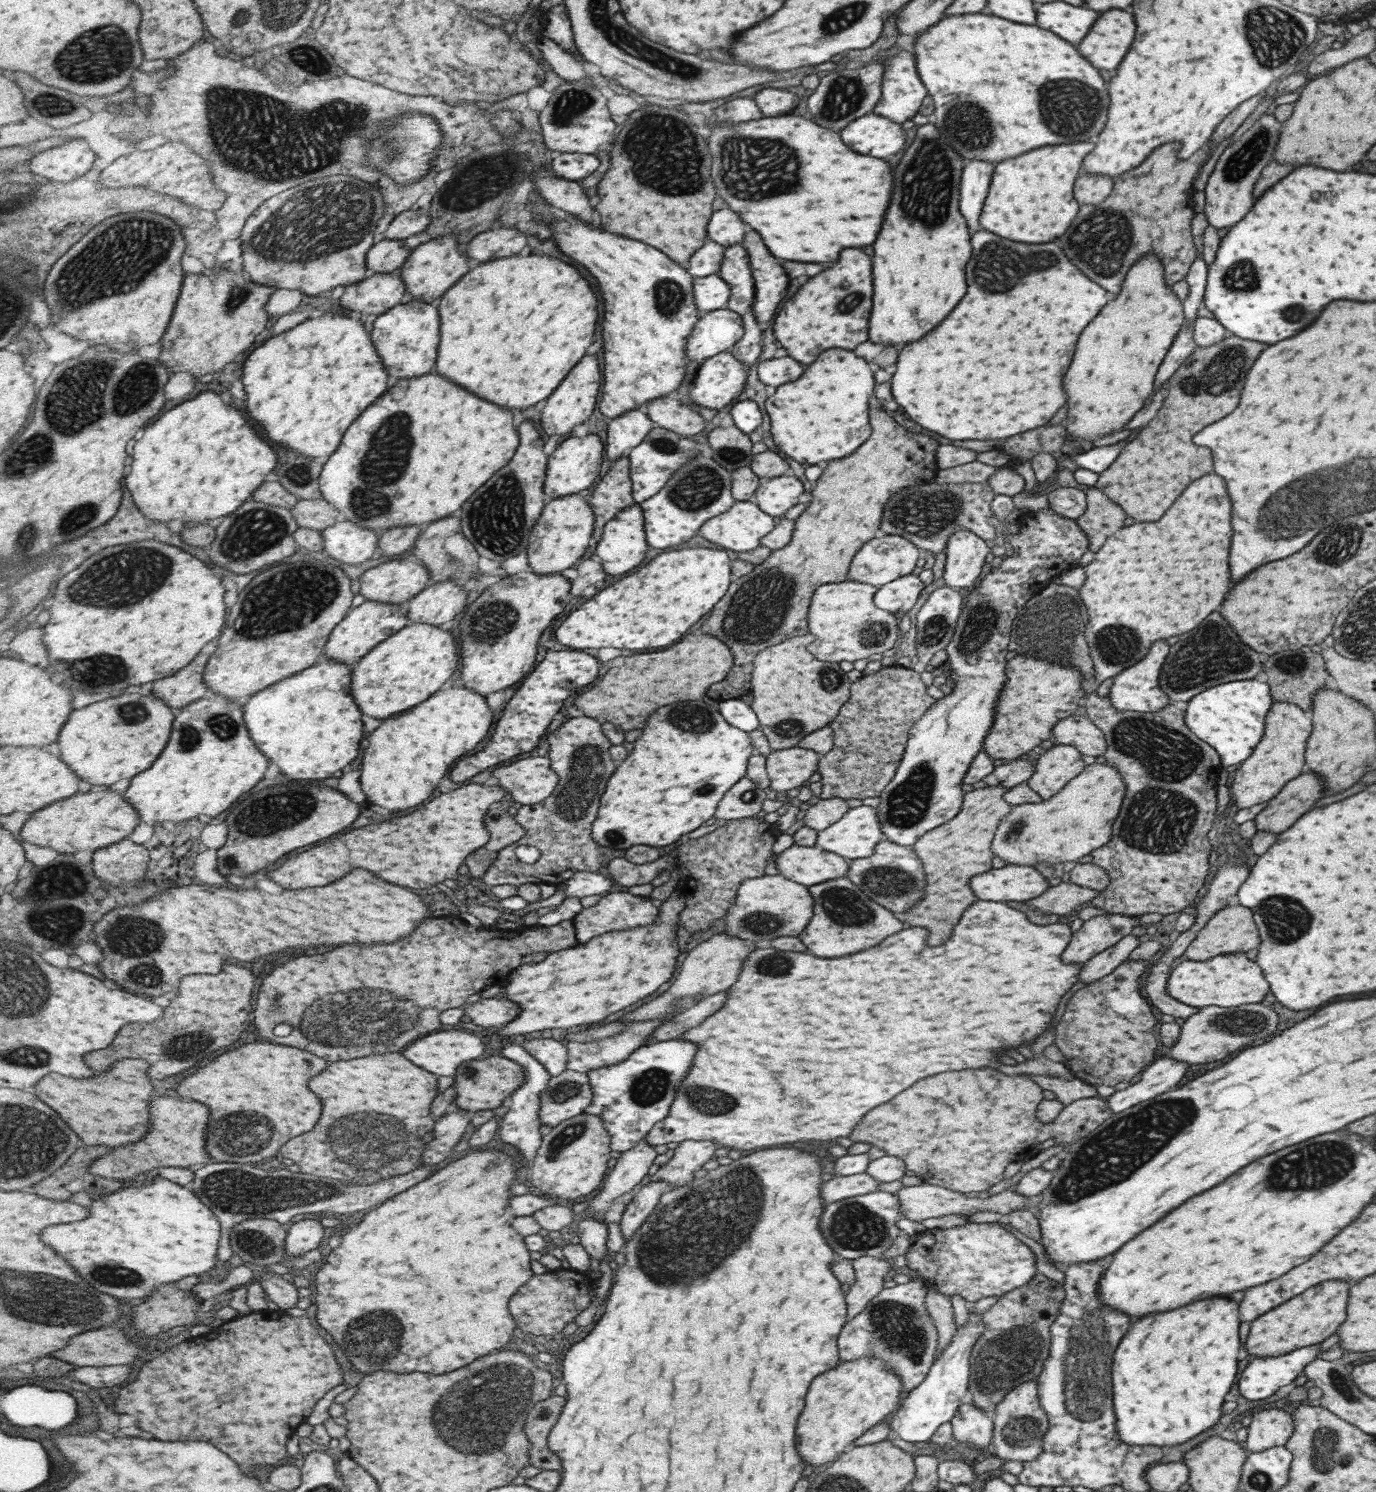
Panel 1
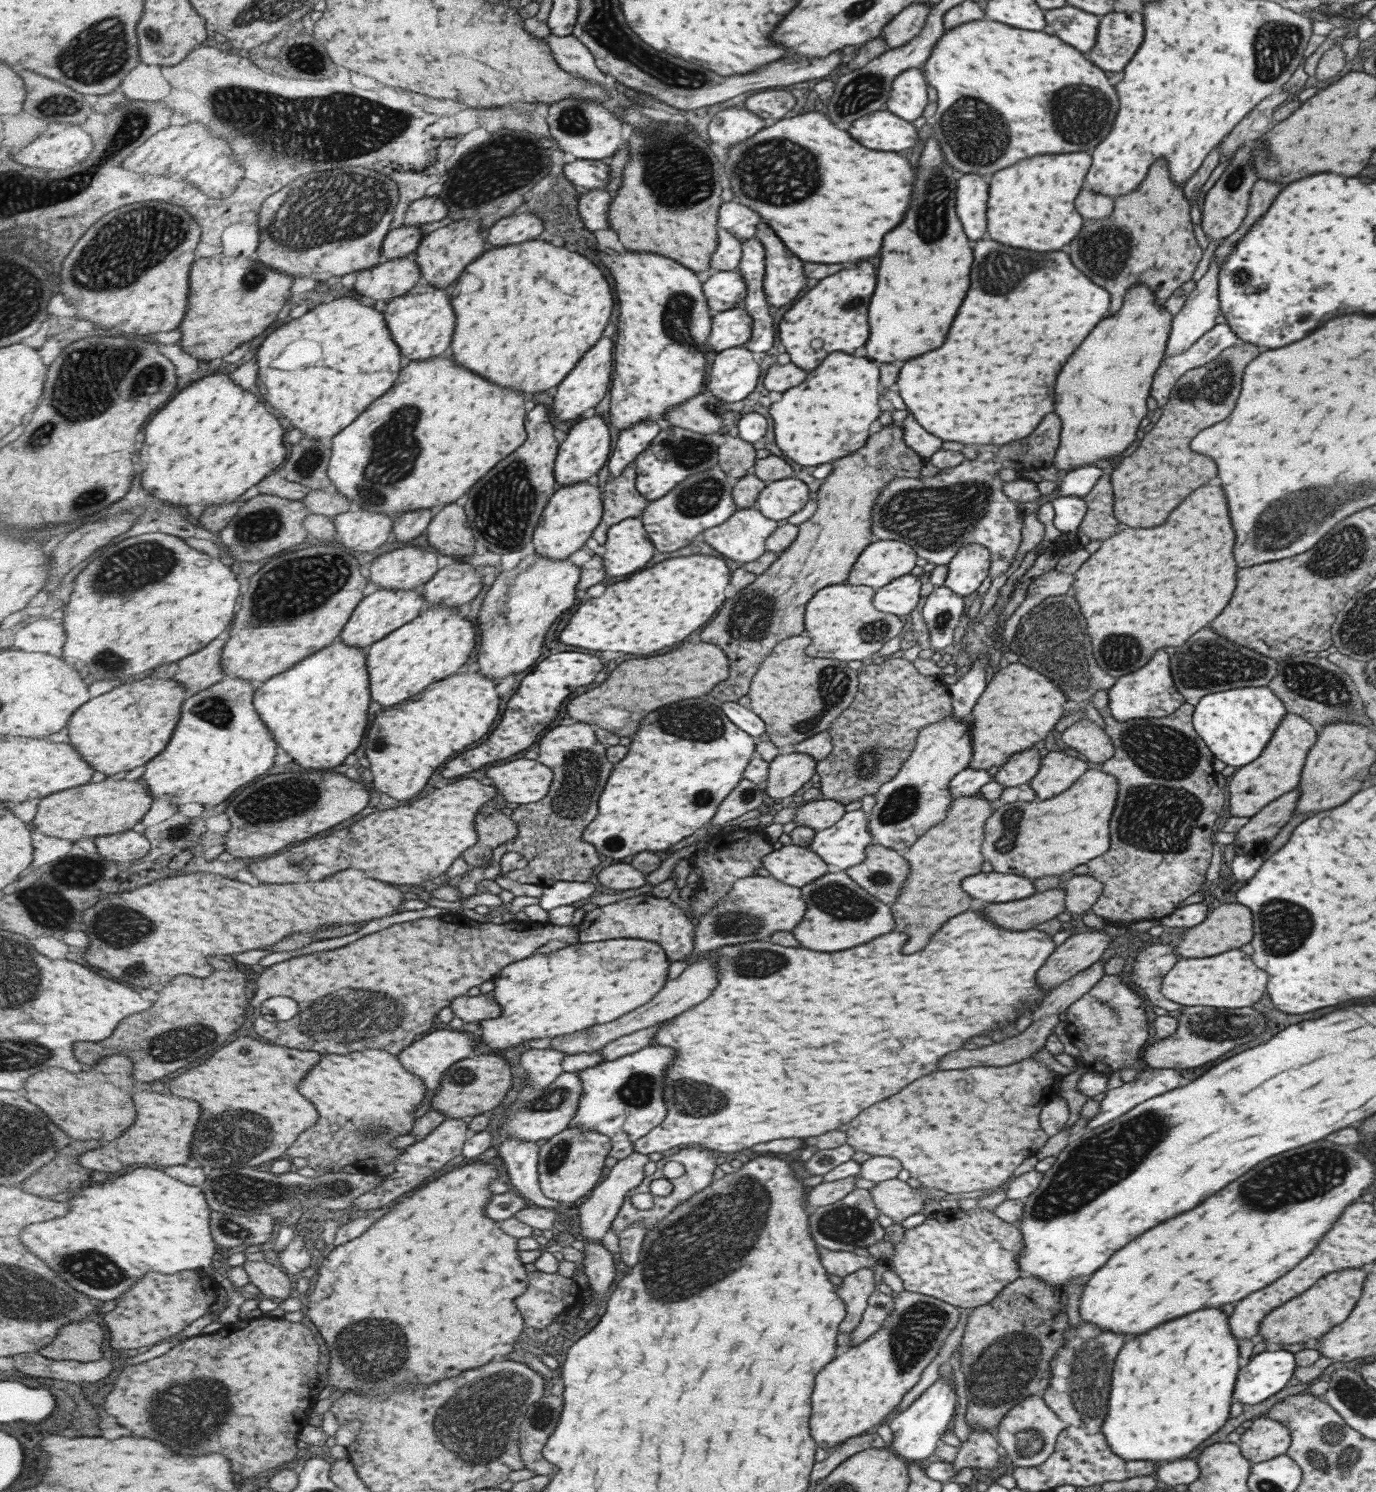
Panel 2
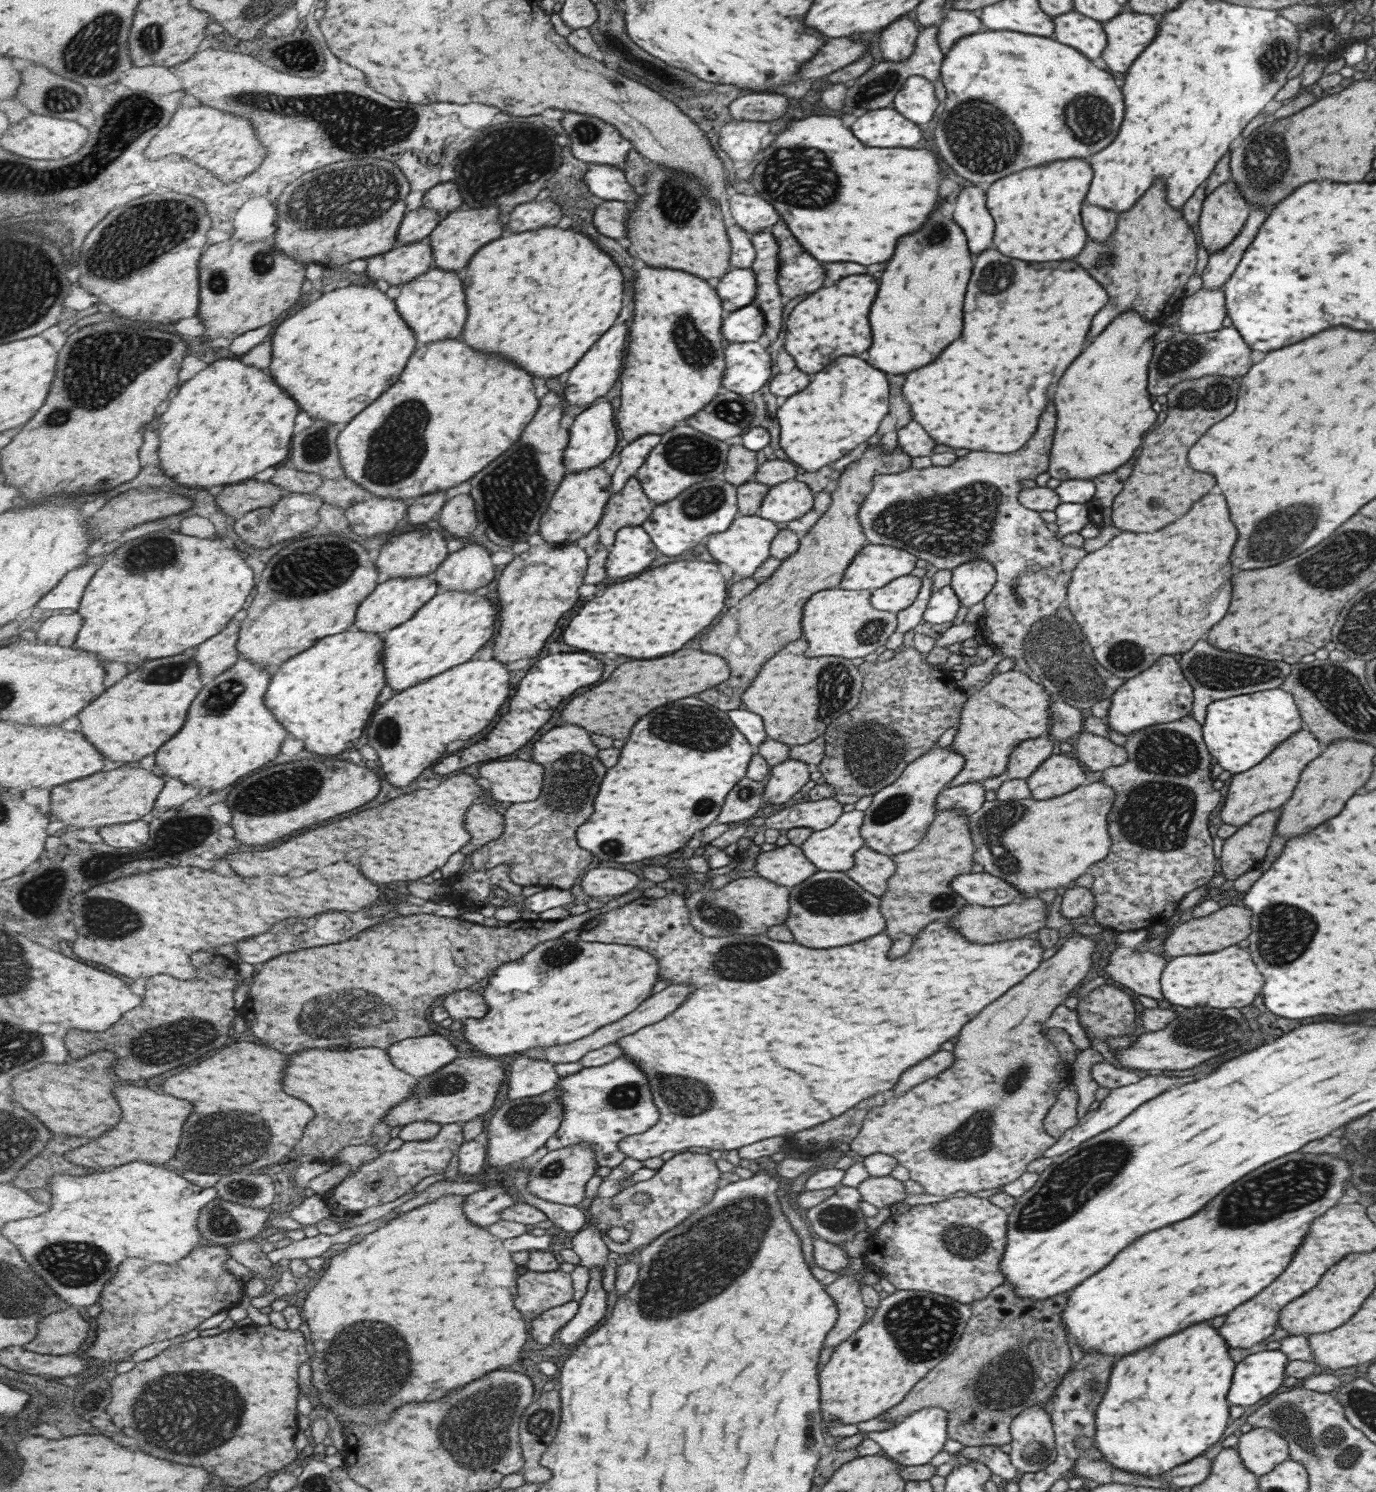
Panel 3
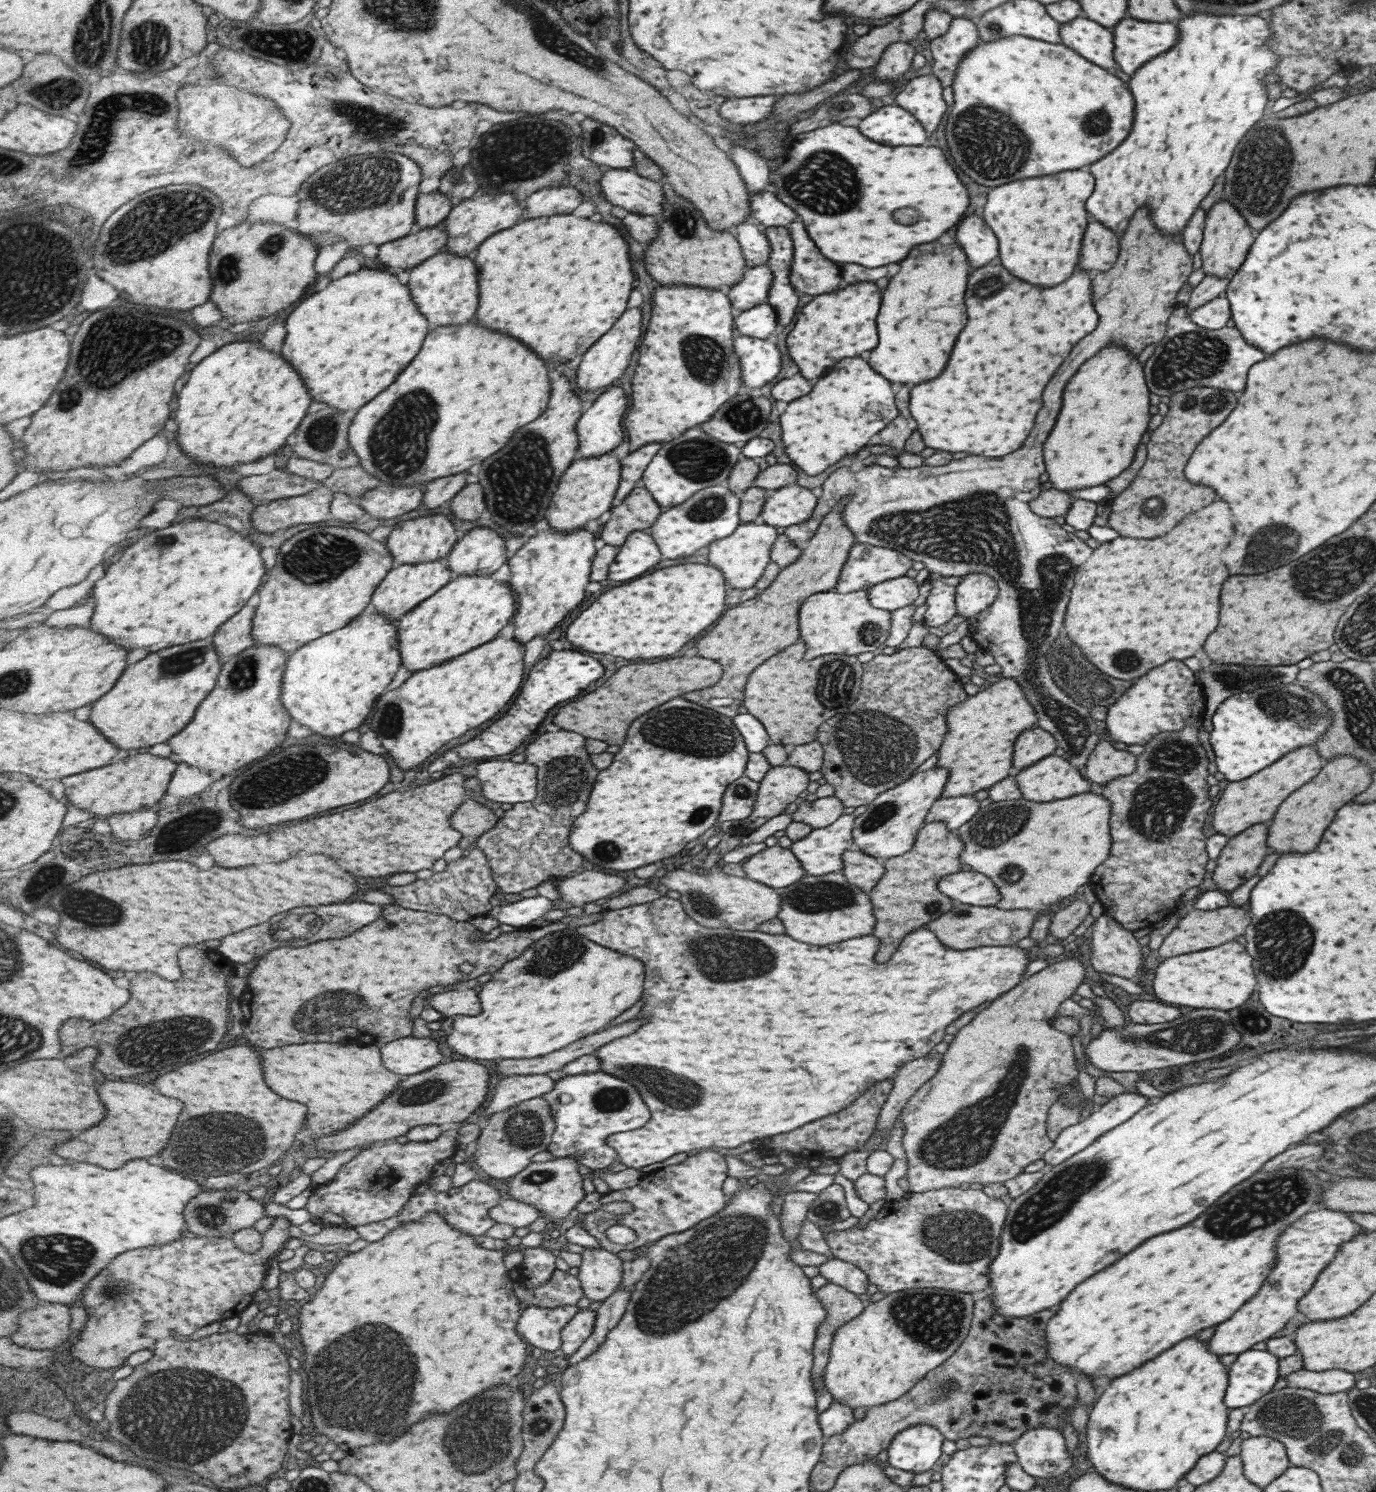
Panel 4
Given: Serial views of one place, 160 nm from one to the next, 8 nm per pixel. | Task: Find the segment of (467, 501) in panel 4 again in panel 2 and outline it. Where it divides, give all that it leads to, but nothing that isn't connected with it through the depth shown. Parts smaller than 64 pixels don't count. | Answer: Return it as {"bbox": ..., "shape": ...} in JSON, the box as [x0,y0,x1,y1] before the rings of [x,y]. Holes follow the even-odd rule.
{"bbox":[425,504,475,560],"shape":[[[448,504],[433,517],[425,534],[425,543],[443,556],[459,560],[475,552],[475,531],[463,506]]]}

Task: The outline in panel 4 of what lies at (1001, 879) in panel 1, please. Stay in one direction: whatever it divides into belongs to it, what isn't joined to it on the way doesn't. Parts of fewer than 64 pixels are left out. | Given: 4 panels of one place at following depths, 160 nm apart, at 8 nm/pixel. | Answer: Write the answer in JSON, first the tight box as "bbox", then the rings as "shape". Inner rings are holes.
{"bbox":[938,871,999,907],"shape":[[[959,871],[938,880],[939,892],[949,896],[953,902],[971,906],[993,907],[999,901],[997,887],[984,875]]]}

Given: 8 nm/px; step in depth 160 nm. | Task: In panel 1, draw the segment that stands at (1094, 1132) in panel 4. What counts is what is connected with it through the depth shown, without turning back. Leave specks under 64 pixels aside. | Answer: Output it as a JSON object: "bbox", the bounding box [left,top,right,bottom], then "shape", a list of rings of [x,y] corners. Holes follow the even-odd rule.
{"bbox":[1106,1057,1187,1113],"shape":[[[1160,1057],[1145,1067],[1139,1076],[1125,1089],[1115,1091],[1107,1097],[1106,1103],[1113,1113],[1121,1113],[1138,1102],[1143,1102],[1173,1090],[1175,1084],[1187,1072],[1185,1062],[1175,1062],[1171,1058]]]}

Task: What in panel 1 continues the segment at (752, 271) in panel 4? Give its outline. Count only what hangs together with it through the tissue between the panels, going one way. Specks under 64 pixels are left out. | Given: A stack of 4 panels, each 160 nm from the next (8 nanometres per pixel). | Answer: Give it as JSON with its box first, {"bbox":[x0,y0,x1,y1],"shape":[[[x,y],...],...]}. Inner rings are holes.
{"bbox":[693,273,732,314],"shape":[[[720,273],[693,281],[695,304],[703,314],[728,308],[732,287],[720,277]]]}

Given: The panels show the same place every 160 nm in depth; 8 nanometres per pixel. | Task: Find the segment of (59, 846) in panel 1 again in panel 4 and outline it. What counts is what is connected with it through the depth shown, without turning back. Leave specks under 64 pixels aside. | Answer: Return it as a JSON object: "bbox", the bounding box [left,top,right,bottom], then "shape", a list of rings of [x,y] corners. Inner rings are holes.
{"bbox":[62,750,179,817],"shape":[[[142,750],[121,760],[119,764],[74,774],[62,779],[65,785],[65,800],[73,807],[86,810],[94,817],[113,817],[113,815],[150,809],[160,802],[168,792],[173,773],[179,766],[170,757],[161,758]]]}

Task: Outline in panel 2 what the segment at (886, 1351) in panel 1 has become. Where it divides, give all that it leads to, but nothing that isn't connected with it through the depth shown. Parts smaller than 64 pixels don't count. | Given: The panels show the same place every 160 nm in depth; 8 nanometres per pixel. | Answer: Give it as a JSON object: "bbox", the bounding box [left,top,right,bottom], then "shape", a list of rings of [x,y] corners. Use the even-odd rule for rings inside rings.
{"bbox":[849,1289,893,1347],"shape":[[[877,1289],[867,1299],[867,1307],[861,1316],[859,1324],[849,1333],[849,1347],[855,1346],[875,1334],[885,1317],[893,1311],[893,1297],[889,1294],[881,1296]]]}

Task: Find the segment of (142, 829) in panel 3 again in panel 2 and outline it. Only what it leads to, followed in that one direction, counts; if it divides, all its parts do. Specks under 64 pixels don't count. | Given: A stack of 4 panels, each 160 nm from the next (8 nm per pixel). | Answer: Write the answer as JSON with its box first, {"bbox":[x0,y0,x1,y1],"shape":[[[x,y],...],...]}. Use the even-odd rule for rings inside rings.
{"bbox":[95,830,151,864],"shape":[[[131,830],[125,833],[97,837],[95,842],[98,851],[107,860],[121,864],[141,860],[151,850],[151,842],[147,840],[145,834],[138,834]]]}

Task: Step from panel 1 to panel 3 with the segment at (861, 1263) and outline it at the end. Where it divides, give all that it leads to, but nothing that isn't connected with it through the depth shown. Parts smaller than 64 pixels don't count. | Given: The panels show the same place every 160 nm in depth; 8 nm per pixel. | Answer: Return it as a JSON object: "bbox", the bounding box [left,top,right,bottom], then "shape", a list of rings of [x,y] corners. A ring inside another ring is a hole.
{"bbox":[821,1273,865,1348],"shape":[[[861,1273],[839,1275],[829,1285],[824,1286],[825,1294],[833,1300],[837,1308],[837,1321],[825,1335],[821,1348],[833,1348],[853,1334],[865,1321],[865,1306],[859,1294]]]}

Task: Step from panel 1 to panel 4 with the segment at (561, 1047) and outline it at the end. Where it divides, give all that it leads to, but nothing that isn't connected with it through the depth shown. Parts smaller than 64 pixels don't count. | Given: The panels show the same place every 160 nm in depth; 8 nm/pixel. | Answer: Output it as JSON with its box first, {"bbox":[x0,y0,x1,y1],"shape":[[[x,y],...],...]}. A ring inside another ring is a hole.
{"bbox":[485,1074,556,1118],"shape":[[[526,1074],[505,1078],[485,1110],[485,1117],[491,1118],[492,1114],[511,1109],[522,1102],[544,1097],[555,1086],[556,1082],[549,1074]]]}

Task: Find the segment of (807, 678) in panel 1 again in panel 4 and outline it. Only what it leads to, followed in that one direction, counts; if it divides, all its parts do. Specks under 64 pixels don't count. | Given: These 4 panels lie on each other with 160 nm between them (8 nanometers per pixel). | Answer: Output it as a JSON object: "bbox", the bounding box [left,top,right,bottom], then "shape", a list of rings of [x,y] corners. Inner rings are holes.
{"bbox":[745,642,862,749],"shape":[[[797,642],[797,646],[789,646],[789,650],[781,650],[781,654],[775,654],[769,662],[757,666],[749,676],[749,686],[745,686],[745,710],[763,724],[770,743],[787,749],[815,741],[817,726],[845,710],[860,689],[862,664],[855,656],[825,654],[821,658],[803,660],[803,650],[801,642]],[[819,670],[821,688],[817,688]]]}

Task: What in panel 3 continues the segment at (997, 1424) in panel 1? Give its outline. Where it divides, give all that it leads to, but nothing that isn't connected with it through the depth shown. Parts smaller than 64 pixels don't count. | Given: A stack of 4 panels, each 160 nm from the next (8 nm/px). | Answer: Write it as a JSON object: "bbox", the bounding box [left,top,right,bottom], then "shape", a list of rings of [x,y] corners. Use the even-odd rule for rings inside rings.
{"bbox":[1009,1406,1056,1473],"shape":[[[1030,1406],[1020,1410],[1009,1426],[1010,1463],[1020,1473],[1043,1470],[1056,1455],[1054,1432],[1045,1409]]]}

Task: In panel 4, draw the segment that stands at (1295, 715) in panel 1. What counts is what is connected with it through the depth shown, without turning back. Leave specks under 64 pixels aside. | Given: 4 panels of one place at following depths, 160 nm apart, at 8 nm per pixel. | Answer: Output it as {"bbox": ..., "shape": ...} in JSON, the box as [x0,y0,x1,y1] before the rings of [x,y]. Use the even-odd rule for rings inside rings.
{"bbox":[1211,745,1323,838],"shape":[[[1311,745],[1290,750],[1264,769],[1240,781],[1227,782],[1213,808],[1211,826],[1215,833],[1231,838],[1249,828],[1249,826],[1268,823],[1281,803],[1295,789],[1309,782],[1322,767],[1323,758]]]}

